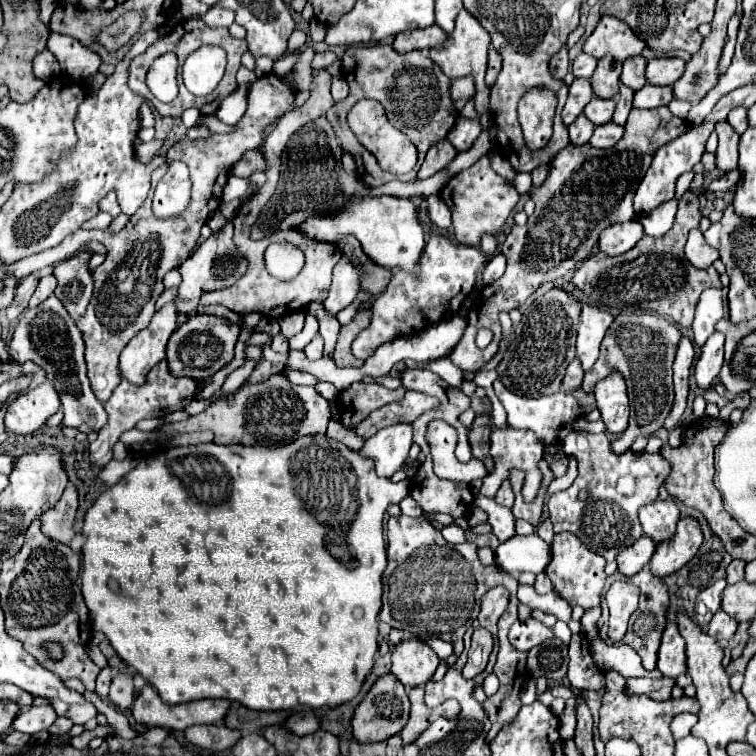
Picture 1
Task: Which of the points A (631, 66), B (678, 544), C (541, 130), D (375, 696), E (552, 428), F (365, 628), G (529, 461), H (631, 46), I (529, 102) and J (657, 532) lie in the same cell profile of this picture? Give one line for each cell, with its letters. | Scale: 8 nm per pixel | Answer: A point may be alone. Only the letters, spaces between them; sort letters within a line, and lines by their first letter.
A
B
C I
D
E
F
G
H
J

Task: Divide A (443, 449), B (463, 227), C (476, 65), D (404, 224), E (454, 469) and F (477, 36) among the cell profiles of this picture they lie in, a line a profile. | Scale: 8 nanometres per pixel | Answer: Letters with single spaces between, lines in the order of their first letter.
A E
B
C F
D

